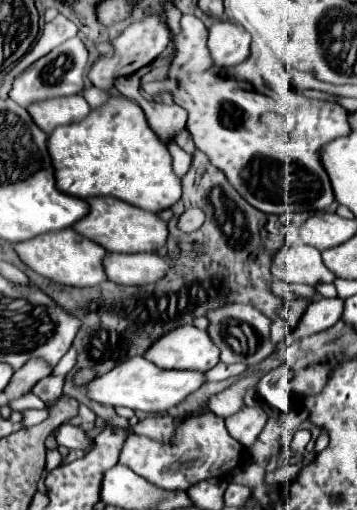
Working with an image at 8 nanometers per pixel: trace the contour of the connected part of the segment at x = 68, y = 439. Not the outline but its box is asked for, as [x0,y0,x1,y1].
[55,423,95,451]

